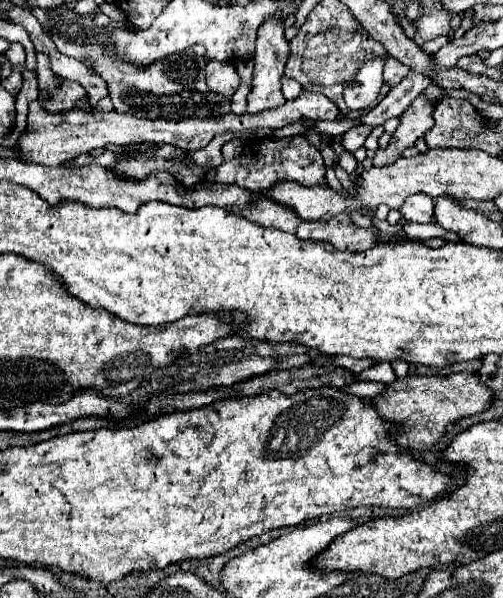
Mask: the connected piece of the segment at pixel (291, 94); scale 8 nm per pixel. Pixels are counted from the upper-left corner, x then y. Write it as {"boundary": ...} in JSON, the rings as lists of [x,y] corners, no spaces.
{"boundary":[[[285,76],[281,79],[282,93],[286,100],[291,100],[297,97],[302,91],[303,86],[293,79],[289,79]]]}

